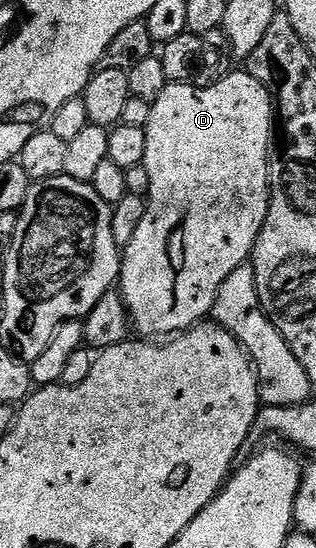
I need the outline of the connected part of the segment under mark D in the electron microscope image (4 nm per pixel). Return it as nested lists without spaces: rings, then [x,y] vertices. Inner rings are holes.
[[[242,70],[242,72],[230,72],[223,75],[221,78],[214,81],[207,88],[197,88],[191,84],[172,84],[166,87],[164,94],[160,94],[160,98],[156,98],[150,106],[150,117],[146,123],[146,137],[148,138],[148,150],[146,151],[146,169],[148,170],[148,186],[150,192],[145,196],[146,209],[144,210],[144,216],[140,218],[140,226],[136,226],[136,234],[132,237],[132,242],[128,242],[124,245],[124,251],[121,253],[122,257],[122,274],[120,277],[120,295],[124,303],[126,304],[126,314],[130,317],[130,323],[133,331],[142,338],[173,338],[183,332],[189,332],[195,324],[201,324],[210,316],[212,306],[216,302],[216,294],[220,294],[220,286],[224,282],[224,278],[228,278],[228,274],[232,274],[232,270],[236,270],[236,266],[247,263],[251,259],[254,251],[254,244],[258,241],[258,235],[260,230],[264,226],[264,222],[268,218],[268,206],[270,205],[270,162],[272,159],[272,141],[276,136],[276,109],[274,101],[270,95],[270,91],[264,87],[260,82],[256,82],[256,78],[250,76],[249,71]]]

